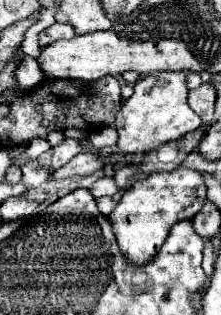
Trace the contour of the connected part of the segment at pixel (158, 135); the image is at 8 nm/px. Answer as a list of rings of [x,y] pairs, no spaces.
[[[160,71],[148,77],[142,77],[134,85],[134,95],[124,101],[116,113],[116,131],[118,131],[118,151],[124,155],[150,153],[160,145],[180,139],[182,135],[198,129],[202,125],[200,117],[188,105],[186,89],[188,71]]]

